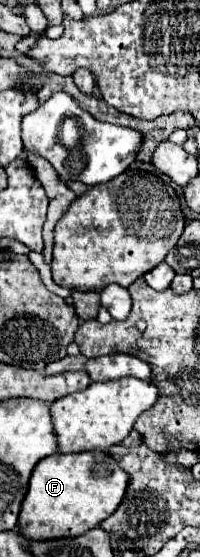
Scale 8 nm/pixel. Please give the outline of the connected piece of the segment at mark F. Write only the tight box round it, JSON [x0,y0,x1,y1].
[18,451,128,541]

